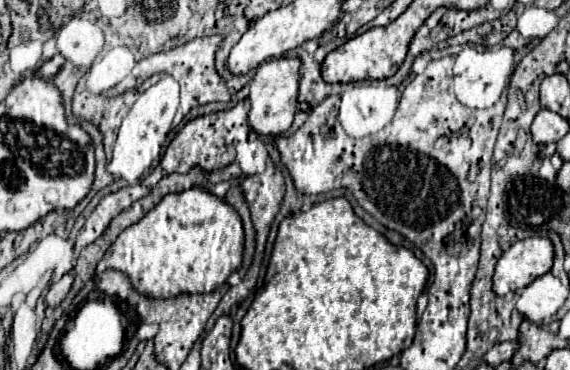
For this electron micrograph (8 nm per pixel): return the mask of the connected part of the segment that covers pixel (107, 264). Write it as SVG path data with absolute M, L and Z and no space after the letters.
M190 188L180 194L166 194L140 222L128 226L108 248L98 263L96 272L102 273L108 268L122 270L130 276L134 288L144 296L170 298L182 292L210 292L210 288L220 288L228 280L228 276L242 266L242 258L244 226L236 208L210 190Z

